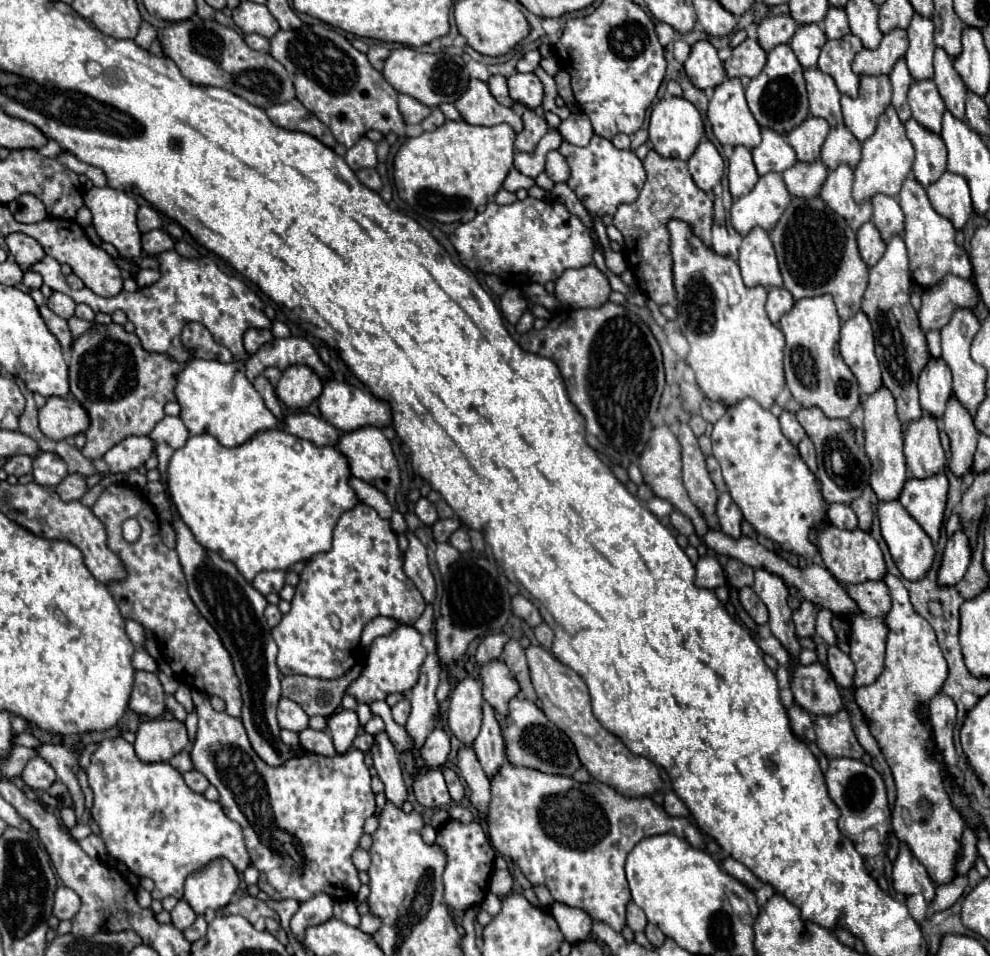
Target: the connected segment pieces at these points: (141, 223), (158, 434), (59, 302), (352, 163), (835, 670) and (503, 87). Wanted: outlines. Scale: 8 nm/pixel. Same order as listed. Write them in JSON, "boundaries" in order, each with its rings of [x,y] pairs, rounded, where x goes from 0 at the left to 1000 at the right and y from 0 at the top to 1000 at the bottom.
{"boundaries":[[[[142,215],[138,222],[138,236],[142,243],[151,243],[157,238],[163,238],[163,226],[155,215]]],[[[167,435],[163,441],[159,441],[159,446],[155,448],[155,452],[151,456],[159,464],[157,473],[161,477],[161,494],[167,502],[169,483],[175,477],[177,471],[187,467],[187,462],[191,458],[191,452],[189,452],[189,448],[187,448],[187,444],[183,441],[181,435]]],[[[54,305],[54,308],[52,308],[52,312],[49,312],[49,316],[47,316],[47,320],[49,320],[58,331],[62,331],[64,335],[70,335],[70,333],[74,331],[76,320],[78,320],[78,318],[76,318],[68,308]]],[[[367,142],[357,155],[351,157],[348,167],[355,178],[365,178],[365,176],[379,176],[381,174],[381,163],[379,163],[379,151]]],[[[837,676],[837,680],[835,680],[835,695],[837,695],[837,701],[839,701],[841,709],[845,711],[845,715],[862,722],[864,697],[862,697],[860,688],[856,684],[852,684],[845,676]]],[[[496,79],[494,82],[494,92],[496,92],[496,98],[502,103],[502,107],[504,109],[508,109],[508,111],[512,111],[512,113],[520,113],[522,111],[522,107],[514,100],[514,94],[512,94],[512,86],[510,86],[510,82],[508,79]]]]}

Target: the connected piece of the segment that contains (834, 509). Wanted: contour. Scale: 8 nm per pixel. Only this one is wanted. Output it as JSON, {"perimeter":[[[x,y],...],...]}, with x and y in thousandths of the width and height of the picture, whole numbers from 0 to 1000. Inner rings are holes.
{"perimeter":[[[839,527],[835,531],[835,540],[837,540],[837,546],[845,552],[854,552],[854,554],[866,552],[866,540],[856,527]]]}

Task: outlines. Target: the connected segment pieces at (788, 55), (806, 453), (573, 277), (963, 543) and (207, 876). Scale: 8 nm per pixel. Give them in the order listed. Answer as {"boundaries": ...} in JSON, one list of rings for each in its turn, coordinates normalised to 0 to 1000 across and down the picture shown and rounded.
{"boundaries":[[[[787,46],[775,56],[775,67],[771,75],[755,88],[753,100],[755,100],[757,115],[769,134],[781,134],[783,138],[795,140],[817,121],[811,69],[807,67],[797,46]]],[[[813,456],[813,460],[809,460],[809,464],[807,464],[805,469],[807,469],[807,475],[809,475],[809,479],[813,481],[813,485],[815,485],[821,494],[825,494],[825,485],[823,485],[823,469],[821,469],[821,462],[817,460],[817,456]]],[[[599,276],[585,282],[571,282],[561,295],[561,312],[571,322],[605,322],[615,314],[613,287]]],[[[969,554],[957,565],[957,571],[951,584],[951,594],[946,598],[946,611],[955,615],[967,611],[973,605],[979,592],[979,586],[981,586],[981,575],[977,569],[977,561]]],[[[227,897],[213,900],[207,908],[195,912],[187,921],[187,941],[199,956],[209,950],[219,952],[231,946],[233,937],[241,927],[241,916],[235,904]]]]}

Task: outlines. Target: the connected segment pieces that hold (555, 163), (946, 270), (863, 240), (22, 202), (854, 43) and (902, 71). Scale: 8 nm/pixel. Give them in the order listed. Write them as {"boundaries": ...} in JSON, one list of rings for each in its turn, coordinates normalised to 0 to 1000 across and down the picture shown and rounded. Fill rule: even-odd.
{"boundaries":[[[[559,157],[559,159],[553,161],[551,182],[553,182],[561,192],[575,188],[575,172],[573,172],[573,167],[571,167],[563,157]]],[[[916,184],[914,192],[910,195],[910,201],[906,205],[912,222],[914,222],[914,241],[912,241],[912,251],[916,255],[918,264],[918,278],[920,278],[920,289],[926,297],[932,301],[946,297],[955,287],[965,287],[971,291],[981,289],[981,274],[975,266],[973,259],[965,255],[963,247],[963,234],[955,230],[955,226],[946,224],[934,203],[934,197],[924,188],[924,184]]],[[[874,232],[866,241],[866,255],[868,255],[870,270],[874,272],[876,278],[882,278],[894,264],[894,253],[882,232]]],[[[23,203],[21,207],[9,211],[7,215],[9,215],[11,224],[15,226],[15,230],[23,232],[23,234],[37,234],[37,232],[41,232],[41,230],[47,228],[45,215],[33,203]]],[[[864,36],[852,38],[849,42],[835,42],[829,50],[829,59],[825,65],[825,71],[833,77],[839,77],[845,92],[862,103],[868,94],[868,79],[862,75],[860,67],[870,50],[872,46]]],[[[908,61],[904,65],[898,82],[900,82],[900,88],[902,88],[900,109],[904,111],[910,128],[916,128],[920,123],[920,115],[918,115],[918,109],[916,109],[916,96],[918,96],[918,88],[922,86],[922,82],[920,82],[920,75],[914,67],[914,61]]]]}

